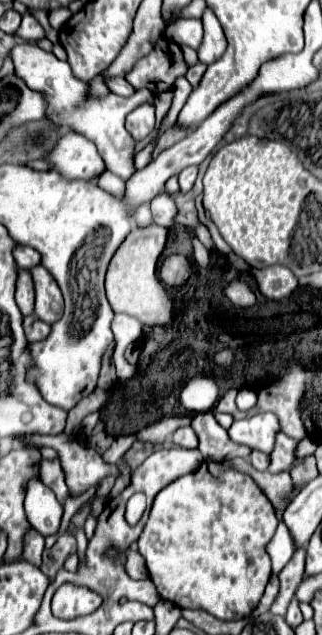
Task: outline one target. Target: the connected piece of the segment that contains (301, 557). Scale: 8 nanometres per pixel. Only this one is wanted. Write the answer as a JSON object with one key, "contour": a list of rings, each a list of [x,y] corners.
{"contour":[[[297,549],[295,555],[291,557],[291,561],[285,565],[285,569],[278,575],[280,589],[275,603],[271,605],[271,613],[286,614],[289,599],[294,597],[303,580],[303,573],[305,573],[305,549]]]}

